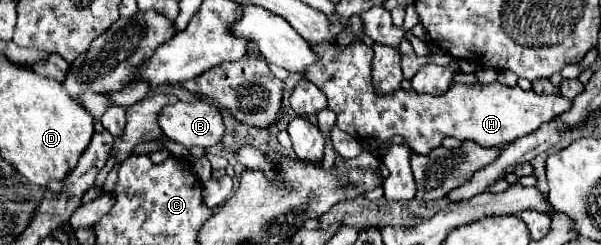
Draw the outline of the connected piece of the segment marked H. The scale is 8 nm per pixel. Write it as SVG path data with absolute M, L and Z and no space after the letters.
M319 43L315 45L315 51L319 53L321 61L307 67L303 73L305 79L313 81L325 95L327 95L327 107L337 113L337 127L345 133L349 133L355 139L383 139L389 141L393 137L405 139L415 153L429 153L431 149L439 147L443 137L457 137L461 141L471 139L477 141L483 147L497 147L503 149L507 143L513 143L515 139L539 129L543 123L549 123L557 119L559 115L567 113L571 109L571 99L563 99L563 95L539 95L533 89L523 91L521 87L505 87L501 83L491 83L491 85L461 85L453 83L445 95L427 95L427 93L417 93L413 89L403 91L397 89L395 93L389 95L377 95L371 87L371 59L373 59L373 49L367 47L365 43L351 43L347 47L335 47L329 43Z

